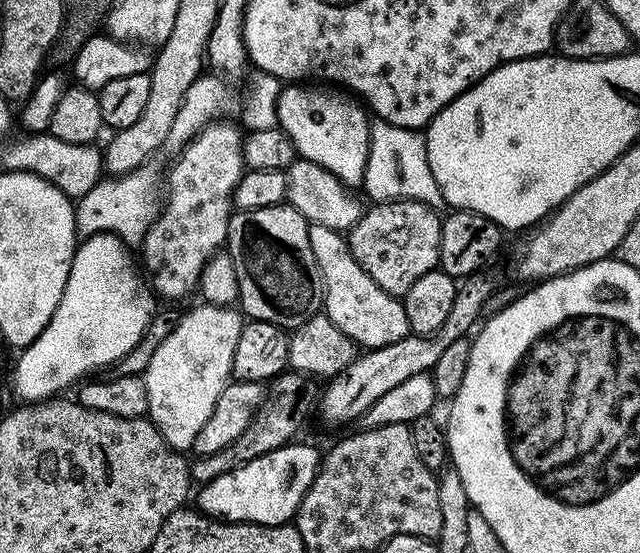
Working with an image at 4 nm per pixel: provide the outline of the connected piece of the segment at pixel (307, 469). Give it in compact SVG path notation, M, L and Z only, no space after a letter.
M292 443L277 451L269 451L225 475L217 475L217 479L206 482L200 488L203 490L199 493L198 508L206 516L220 521L238 521L249 525L285 525L294 522L295 513L301 507L301 499L305 499L309 487L319 473L321 460L320 450L315 450L311 445L299 444Z

